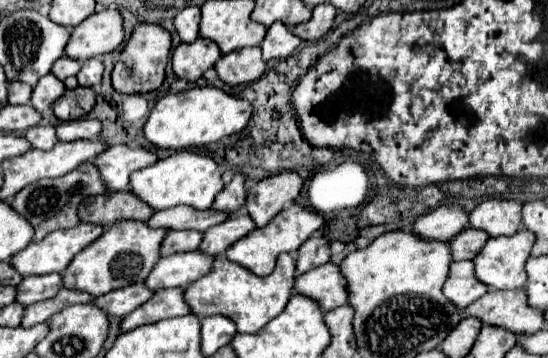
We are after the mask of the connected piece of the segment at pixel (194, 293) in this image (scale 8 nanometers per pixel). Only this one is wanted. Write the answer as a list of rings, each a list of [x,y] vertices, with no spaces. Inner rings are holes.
[[[280,254],[276,258],[276,268],[272,270],[272,274],[262,278],[238,266],[236,262],[228,262],[224,256],[220,256],[214,260],[208,274],[186,286],[184,302],[190,306],[190,312],[194,312],[194,316],[198,318],[222,314],[236,324],[236,330],[240,334],[254,334],[284,310],[292,294],[294,272],[296,264],[290,254]]]

